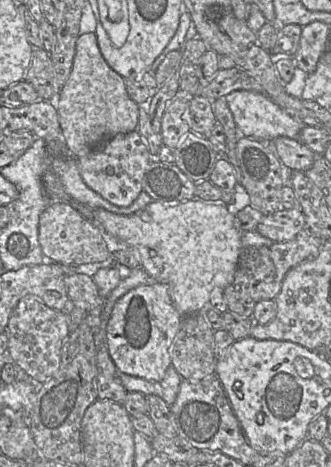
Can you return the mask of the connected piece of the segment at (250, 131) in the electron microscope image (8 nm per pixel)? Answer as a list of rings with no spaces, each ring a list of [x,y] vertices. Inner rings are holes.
[[[236,90],[225,100],[241,136],[266,142],[277,137],[298,139],[304,126],[264,93]]]

